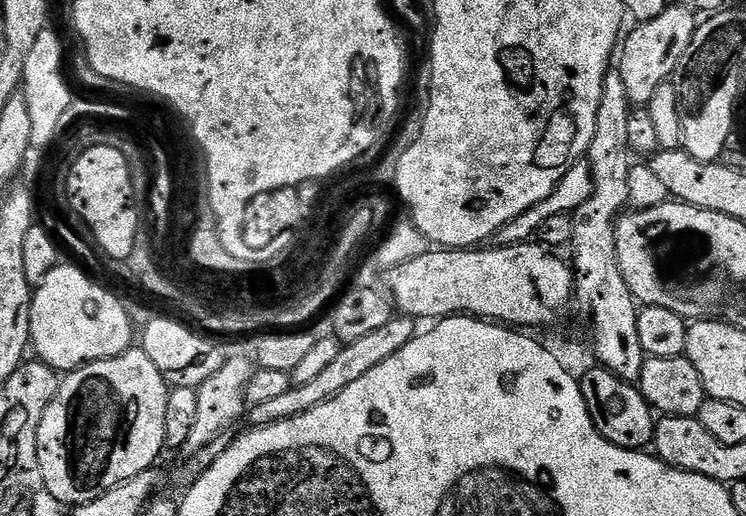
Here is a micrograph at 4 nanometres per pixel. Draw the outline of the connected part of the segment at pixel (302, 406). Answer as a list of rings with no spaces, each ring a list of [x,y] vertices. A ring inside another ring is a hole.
[[[403,314],[393,315],[392,320],[386,322],[386,326],[373,330],[371,334],[366,334],[366,338],[358,338],[358,342],[343,345],[338,358],[334,358],[334,362],[330,362],[330,367],[322,370],[322,374],[317,374],[311,382],[293,384],[292,388],[286,390],[286,394],[280,395],[279,398],[255,405],[251,409],[251,423],[256,426],[273,424],[279,420],[294,418],[298,414],[306,414],[306,410],[314,410],[314,406],[322,406],[322,402],[333,400],[338,394],[342,394],[342,390],[346,390],[346,386],[358,382],[362,374],[370,374],[374,366],[386,362],[390,354],[398,354],[398,350],[402,350],[402,346],[406,346],[406,342],[410,342],[417,332],[418,324],[413,317]]]

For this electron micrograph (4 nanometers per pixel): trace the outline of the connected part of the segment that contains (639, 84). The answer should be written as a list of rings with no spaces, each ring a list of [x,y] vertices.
[[[669,6],[665,12],[658,14],[658,18],[645,24],[636,24],[633,32],[623,37],[622,47],[618,52],[618,67],[622,83],[626,86],[626,94],[632,99],[633,105],[647,106],[650,98],[654,98],[654,90],[658,90],[658,86],[666,83],[675,73],[697,27],[697,13],[688,8]]]

